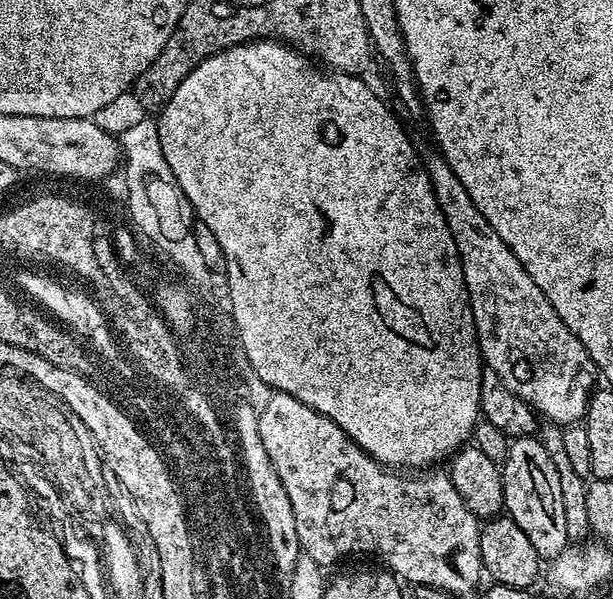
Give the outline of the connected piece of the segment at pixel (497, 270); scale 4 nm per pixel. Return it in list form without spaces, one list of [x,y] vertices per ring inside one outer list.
[[[417,134],[410,137],[456,242],[478,335],[478,351],[482,353],[485,367],[496,370],[500,382],[535,413],[546,415],[549,423],[574,426],[585,421],[590,393],[596,387],[596,369],[588,350],[584,350],[580,338],[564,326],[552,302],[544,298],[544,290],[540,290],[528,270],[520,266],[504,238],[500,238],[488,218],[476,210],[468,190],[464,190],[464,182],[456,178],[442,153],[427,137],[426,140]]]

